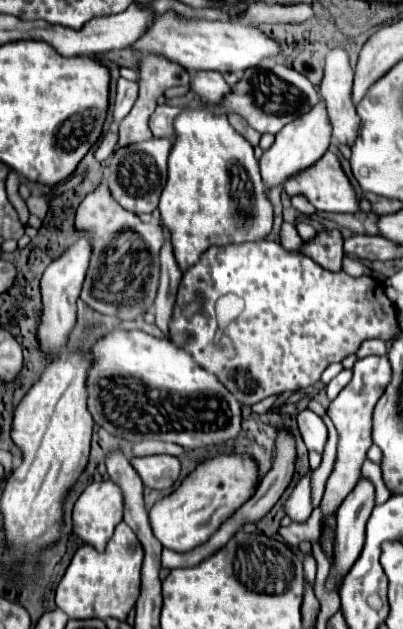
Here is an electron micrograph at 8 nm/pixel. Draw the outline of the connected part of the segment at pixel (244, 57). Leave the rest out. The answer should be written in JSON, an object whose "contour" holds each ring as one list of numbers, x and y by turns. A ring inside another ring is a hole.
{"contour":[[165,16,165,20,157,20,145,36,133,48,141,52,157,52,165,58,185,66,189,72,195,70,215,70,215,72,245,72,247,68,259,66,267,58,275,58,281,54,281,44,267,36,257,28,245,28,239,24,211,22,211,20,195,20,193,24,185,24,185,20,173,20,173,16]]}

